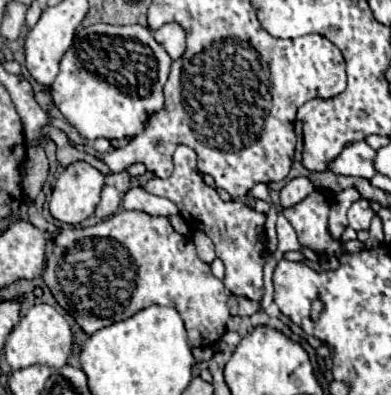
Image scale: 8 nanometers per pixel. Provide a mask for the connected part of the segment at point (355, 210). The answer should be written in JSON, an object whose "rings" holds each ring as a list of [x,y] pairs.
{"rings":[[[357,200],[355,204],[351,204],[349,212],[347,212],[347,220],[349,220],[349,226],[353,230],[369,230],[371,226],[371,220],[373,220],[373,210],[369,206],[367,200]]]}

